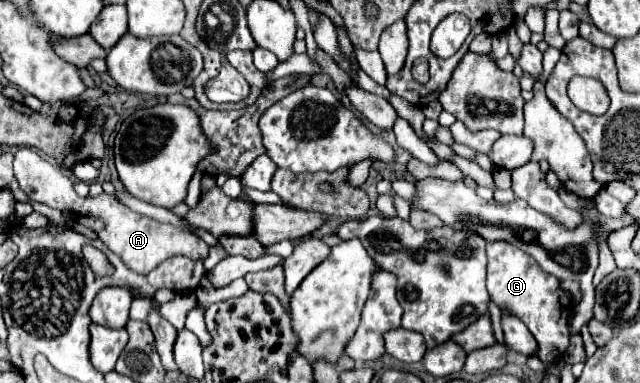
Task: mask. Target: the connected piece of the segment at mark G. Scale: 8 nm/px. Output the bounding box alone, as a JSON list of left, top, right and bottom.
[486,242,572,362]

